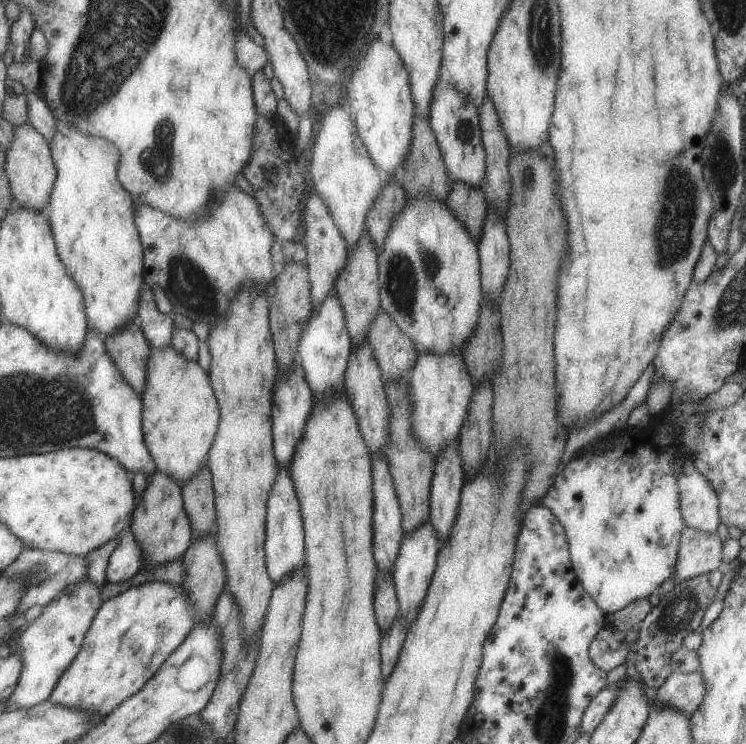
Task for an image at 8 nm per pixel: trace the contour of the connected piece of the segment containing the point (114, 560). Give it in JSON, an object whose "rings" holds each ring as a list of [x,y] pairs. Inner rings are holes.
{"rings":[[[127,530],[120,536],[119,542],[108,557],[105,582],[117,584],[125,582],[143,568],[141,548],[133,538],[133,532]]]}

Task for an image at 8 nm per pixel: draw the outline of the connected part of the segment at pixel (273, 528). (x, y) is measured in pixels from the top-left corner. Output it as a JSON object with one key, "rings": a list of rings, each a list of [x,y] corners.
{"rings":[[[279,468],[275,472],[275,482],[273,488],[267,496],[265,506],[265,540],[264,554],[265,566],[269,578],[274,584],[278,583],[281,578],[292,576],[303,566],[303,530],[301,530],[301,516],[299,516],[299,504],[295,498],[295,488],[290,468]]]}

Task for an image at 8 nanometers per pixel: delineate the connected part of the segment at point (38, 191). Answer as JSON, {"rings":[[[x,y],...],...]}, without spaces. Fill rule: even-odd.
{"rings":[[[28,122],[13,126],[13,140],[11,140],[9,148],[4,150],[4,153],[3,168],[11,187],[12,198],[21,208],[46,212],[56,172],[53,160],[51,160],[49,145],[45,138]]]}

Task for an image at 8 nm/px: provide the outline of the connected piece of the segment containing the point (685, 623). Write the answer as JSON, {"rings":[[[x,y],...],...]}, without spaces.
{"rings":[[[717,568],[701,574],[701,576],[677,582],[643,617],[638,626],[634,667],[645,686],[657,690],[661,683],[667,680],[667,676],[672,673],[671,668],[669,668],[669,660],[671,660],[673,652],[679,650],[683,638],[699,626],[705,608],[711,604],[711,600],[716,596],[721,576],[723,576],[722,568]]]}

